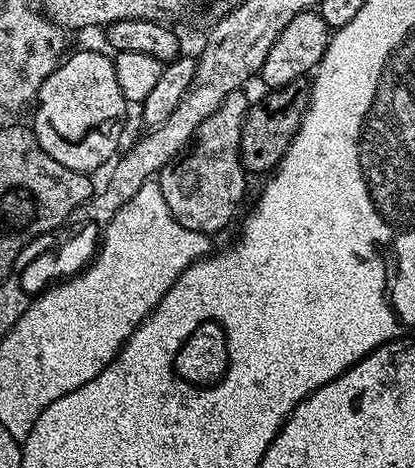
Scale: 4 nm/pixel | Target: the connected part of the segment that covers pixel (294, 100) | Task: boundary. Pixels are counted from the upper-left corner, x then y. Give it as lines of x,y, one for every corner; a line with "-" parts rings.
307,79
295,80
286,86
267,93
261,104
253,103
246,114
246,122
242,126
242,142
240,143
240,161
245,173
264,172
268,174
280,163
286,154
294,134
300,129
302,118
308,109
308,100
312,90

